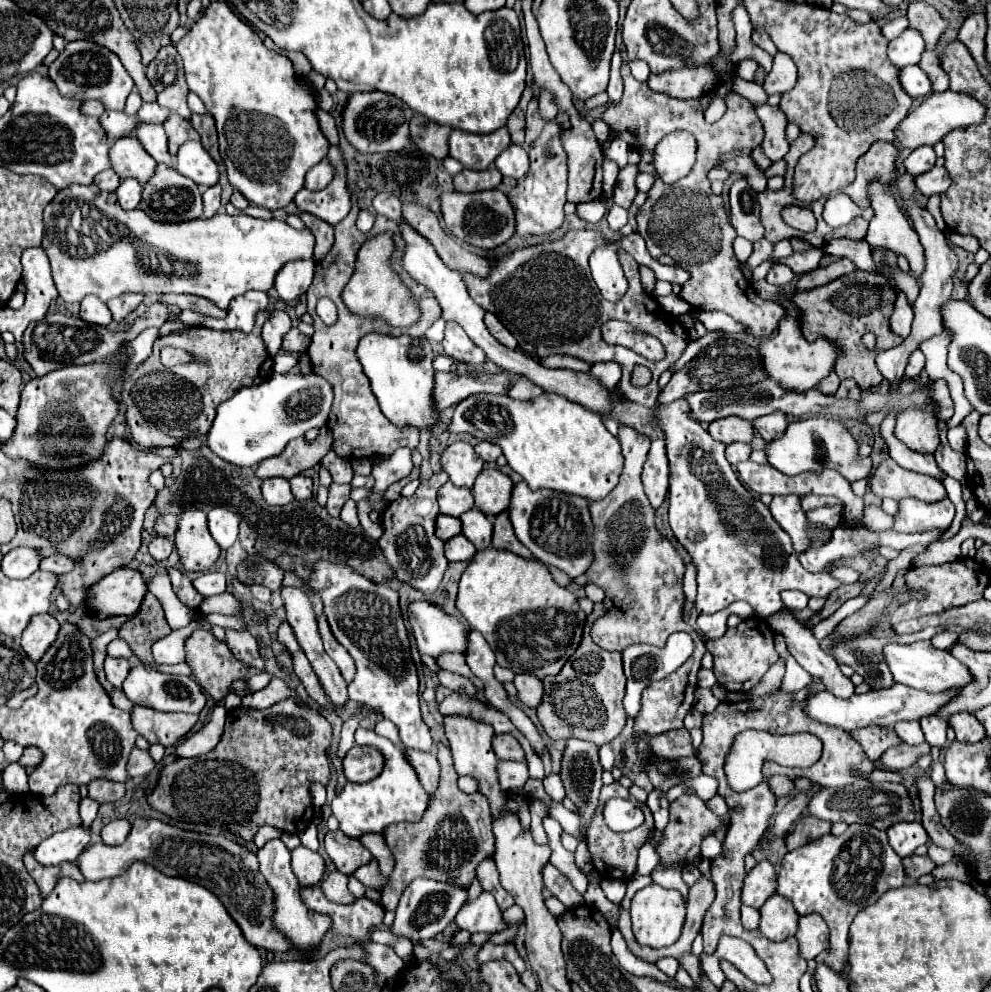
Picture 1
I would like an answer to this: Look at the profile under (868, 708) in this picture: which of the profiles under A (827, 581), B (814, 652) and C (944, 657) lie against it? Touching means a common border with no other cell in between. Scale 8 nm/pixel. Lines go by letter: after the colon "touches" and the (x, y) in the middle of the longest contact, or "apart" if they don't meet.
A: apart
B: touches (838, 697)
C: touches (925, 690)

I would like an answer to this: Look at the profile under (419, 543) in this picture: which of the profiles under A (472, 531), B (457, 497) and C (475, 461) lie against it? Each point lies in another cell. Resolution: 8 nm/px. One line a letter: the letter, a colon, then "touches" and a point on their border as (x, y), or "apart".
A: apart
B: touches (437, 496)
C: touches (447, 473)

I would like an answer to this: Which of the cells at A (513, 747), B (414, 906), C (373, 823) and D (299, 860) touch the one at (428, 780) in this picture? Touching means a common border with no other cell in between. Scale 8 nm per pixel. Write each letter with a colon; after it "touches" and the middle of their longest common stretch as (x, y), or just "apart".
A: apart
B: apart
C: touches (415, 773)
D: apart

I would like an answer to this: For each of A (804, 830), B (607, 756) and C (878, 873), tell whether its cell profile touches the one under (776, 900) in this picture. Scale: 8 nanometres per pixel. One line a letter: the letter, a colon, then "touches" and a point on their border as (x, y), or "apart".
A: apart
B: apart
C: touches (789, 901)

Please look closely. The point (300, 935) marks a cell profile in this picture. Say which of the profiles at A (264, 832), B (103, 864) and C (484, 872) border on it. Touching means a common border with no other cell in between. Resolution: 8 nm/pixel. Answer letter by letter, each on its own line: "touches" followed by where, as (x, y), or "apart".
A: touches (268, 840)
B: touches (275, 904)
C: apart

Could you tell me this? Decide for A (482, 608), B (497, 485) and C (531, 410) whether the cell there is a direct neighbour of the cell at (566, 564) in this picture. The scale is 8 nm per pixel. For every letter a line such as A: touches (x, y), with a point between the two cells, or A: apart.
A: touches (540, 561)
B: touches (510, 497)
C: touches (555, 490)

